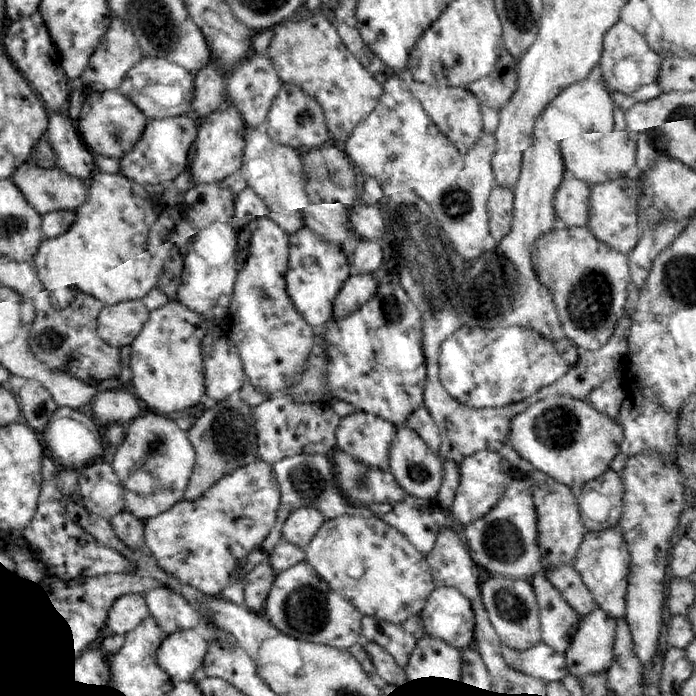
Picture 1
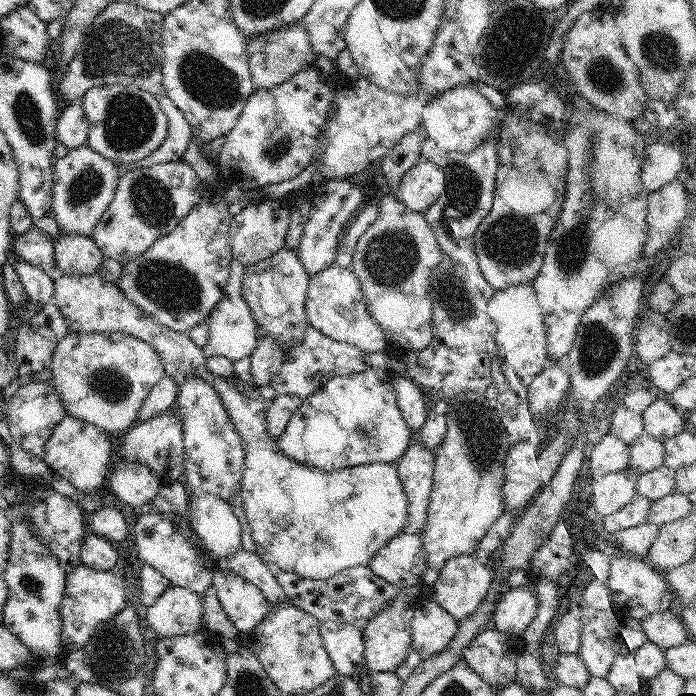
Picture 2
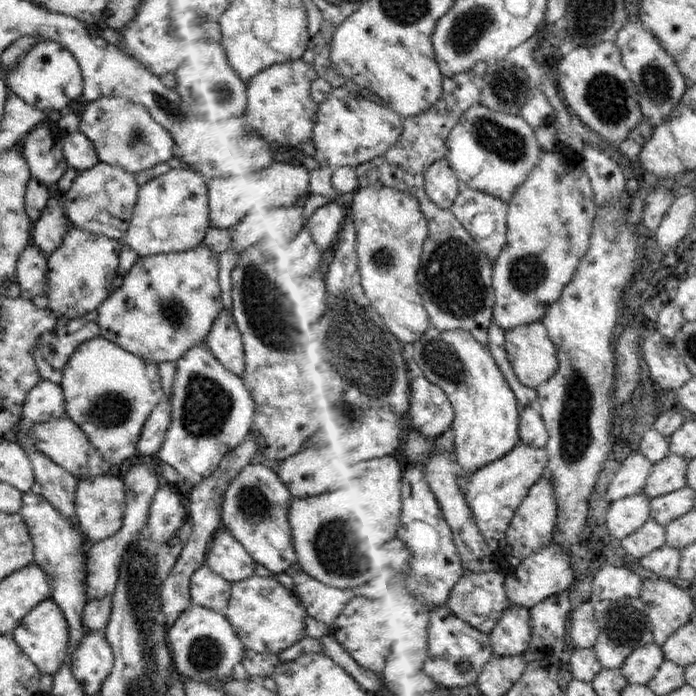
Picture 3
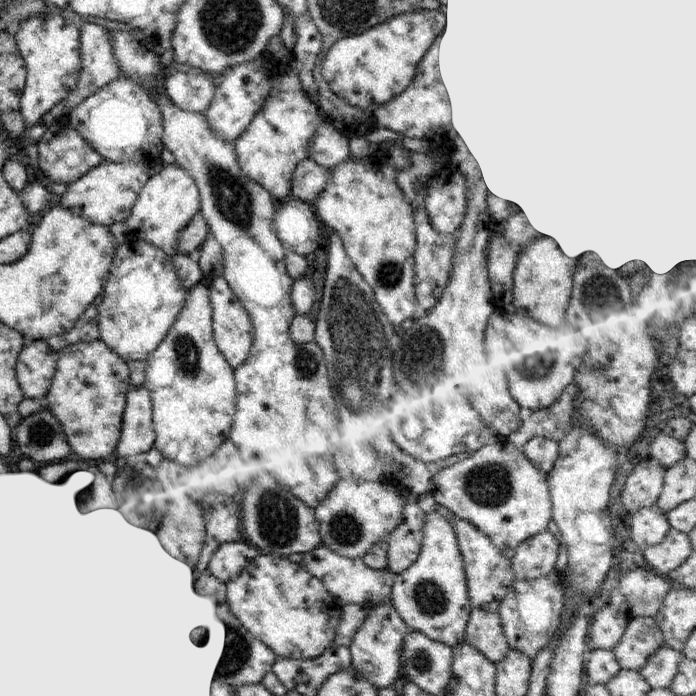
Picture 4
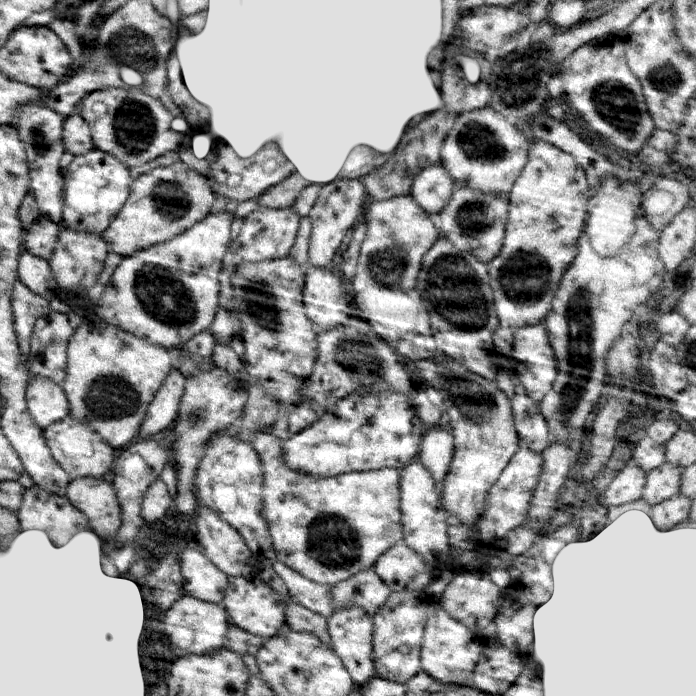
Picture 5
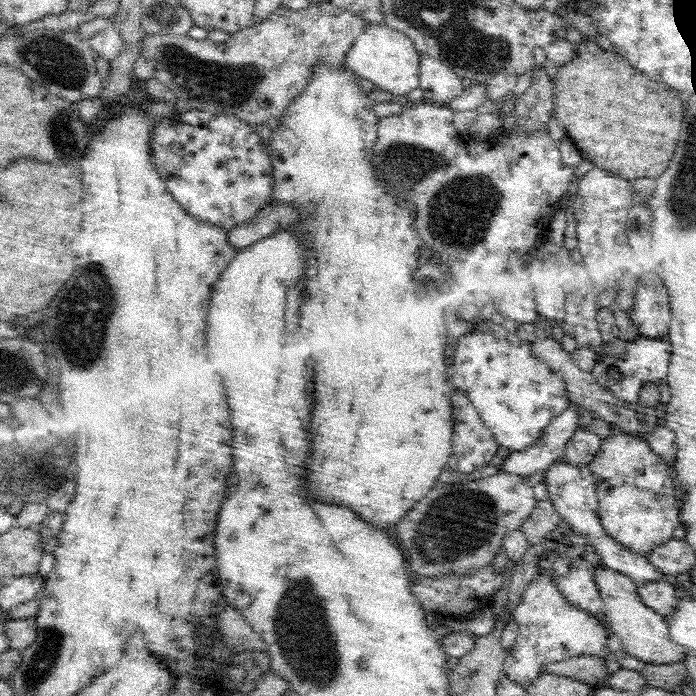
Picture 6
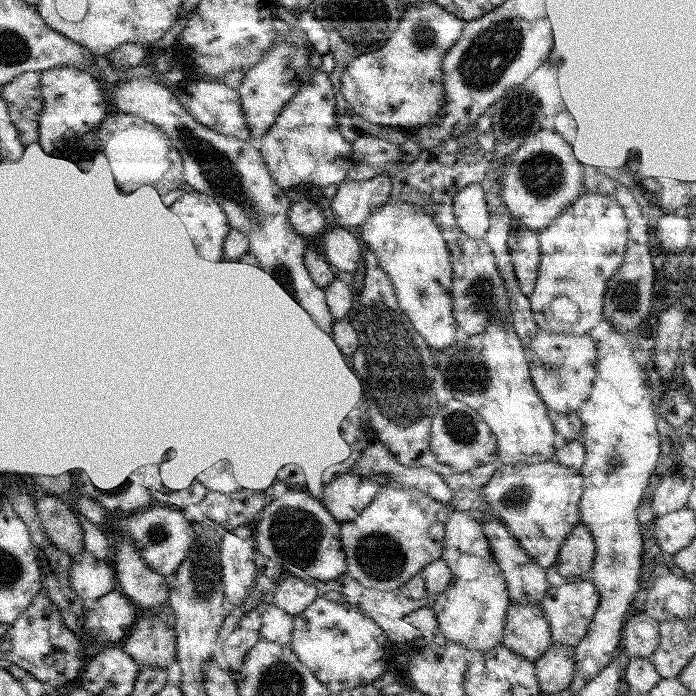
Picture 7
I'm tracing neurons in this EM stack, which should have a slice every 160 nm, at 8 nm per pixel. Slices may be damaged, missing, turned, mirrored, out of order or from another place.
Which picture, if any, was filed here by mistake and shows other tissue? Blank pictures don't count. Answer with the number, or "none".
6

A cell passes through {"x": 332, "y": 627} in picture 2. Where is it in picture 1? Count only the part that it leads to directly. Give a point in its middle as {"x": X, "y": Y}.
{"x": 448, "y": 616}

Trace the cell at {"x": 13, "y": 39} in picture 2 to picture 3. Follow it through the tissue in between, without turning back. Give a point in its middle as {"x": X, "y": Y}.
{"x": 47, "y": 78}

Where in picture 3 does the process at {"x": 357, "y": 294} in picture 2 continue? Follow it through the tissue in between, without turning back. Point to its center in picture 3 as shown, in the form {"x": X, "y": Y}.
{"x": 311, "y": 291}

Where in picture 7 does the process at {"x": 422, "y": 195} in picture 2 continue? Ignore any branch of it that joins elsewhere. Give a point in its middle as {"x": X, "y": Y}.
{"x": 471, "y": 210}

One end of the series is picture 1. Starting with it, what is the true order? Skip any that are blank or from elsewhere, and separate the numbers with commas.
1, 4, 7, 3, 5, 2

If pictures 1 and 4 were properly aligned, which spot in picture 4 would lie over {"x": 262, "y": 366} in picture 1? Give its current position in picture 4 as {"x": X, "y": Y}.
{"x": 180, "y": 417}

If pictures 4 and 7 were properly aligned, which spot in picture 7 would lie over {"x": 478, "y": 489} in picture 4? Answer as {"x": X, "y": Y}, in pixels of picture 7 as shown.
{"x": 508, "y": 505}

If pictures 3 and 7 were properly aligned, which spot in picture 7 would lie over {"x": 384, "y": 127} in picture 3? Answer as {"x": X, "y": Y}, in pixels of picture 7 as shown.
{"x": 403, "y": 152}

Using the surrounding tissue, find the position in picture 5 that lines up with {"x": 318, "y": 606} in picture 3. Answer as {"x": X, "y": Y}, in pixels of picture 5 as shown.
{"x": 315, "y": 598}

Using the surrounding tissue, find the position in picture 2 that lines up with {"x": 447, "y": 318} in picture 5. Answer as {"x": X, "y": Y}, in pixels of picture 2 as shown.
{"x": 444, "y": 314}

